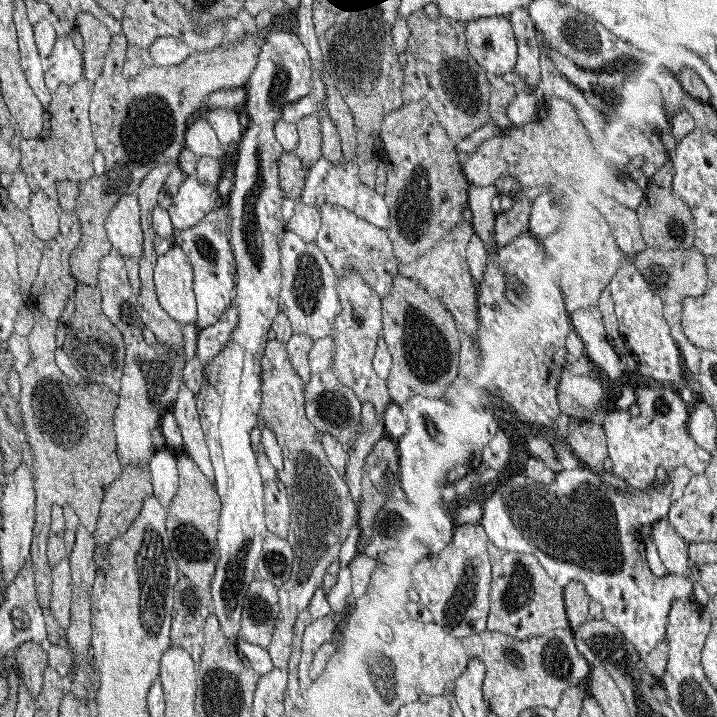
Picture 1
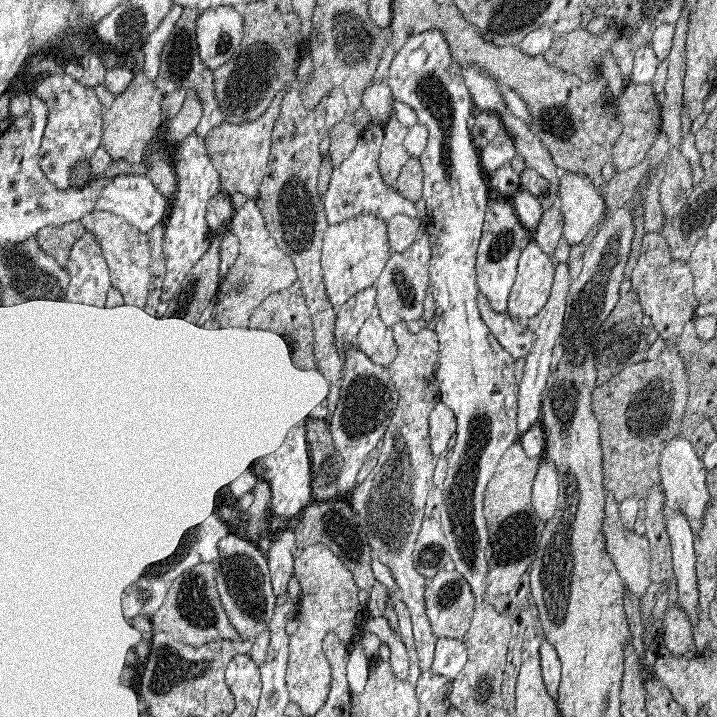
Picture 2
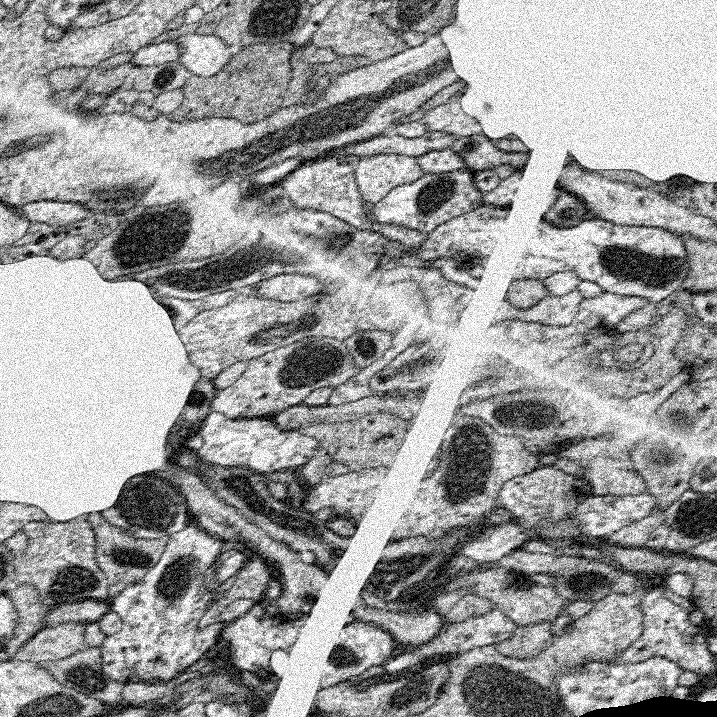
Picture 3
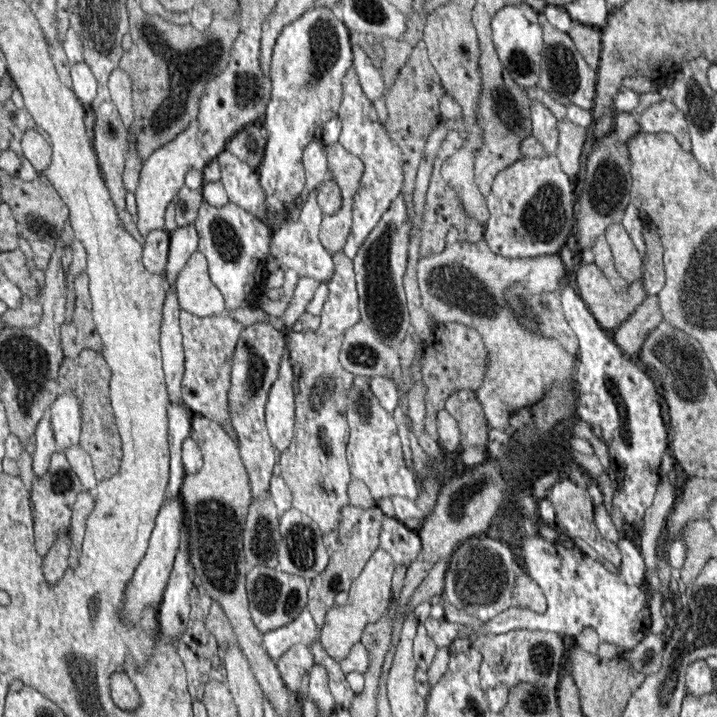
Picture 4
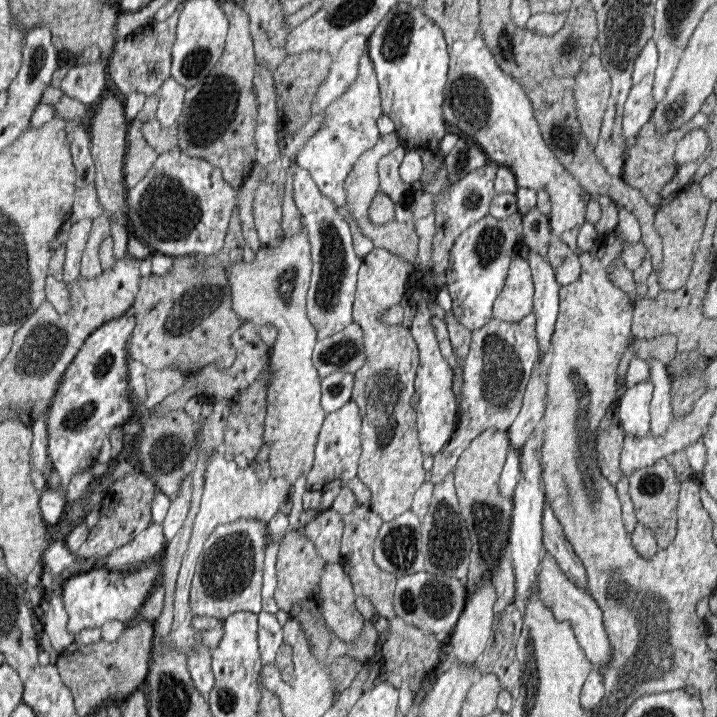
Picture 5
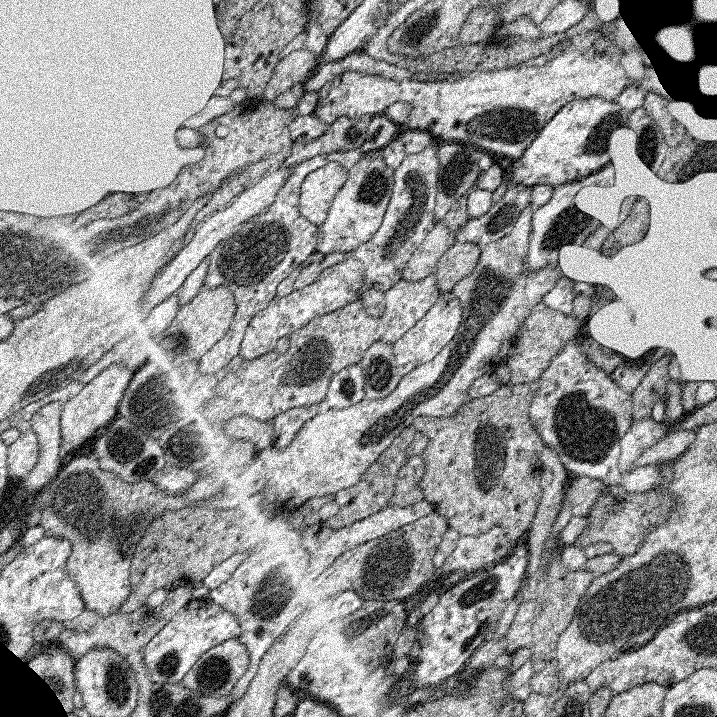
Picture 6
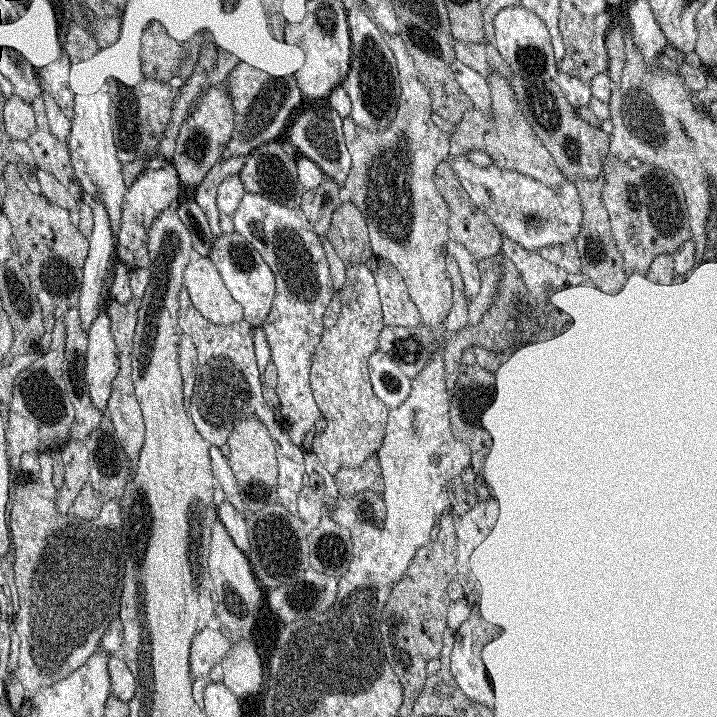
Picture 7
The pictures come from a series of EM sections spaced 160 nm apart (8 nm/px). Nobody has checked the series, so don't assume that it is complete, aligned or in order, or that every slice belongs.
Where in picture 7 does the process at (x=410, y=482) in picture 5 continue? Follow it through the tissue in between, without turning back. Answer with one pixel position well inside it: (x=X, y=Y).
(x=356, y=421)

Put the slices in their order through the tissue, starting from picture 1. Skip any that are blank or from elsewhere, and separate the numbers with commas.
1, 2, 3, 4, 5, 6, 7

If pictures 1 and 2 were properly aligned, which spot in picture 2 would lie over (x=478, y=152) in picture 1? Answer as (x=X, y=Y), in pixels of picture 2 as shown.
(x=234, y=145)

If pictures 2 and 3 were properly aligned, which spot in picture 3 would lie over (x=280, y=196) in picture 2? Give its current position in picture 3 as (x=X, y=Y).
(x=555, y=425)

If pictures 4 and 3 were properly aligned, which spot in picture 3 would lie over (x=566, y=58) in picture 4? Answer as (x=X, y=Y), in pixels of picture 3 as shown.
(x=715, y=527)

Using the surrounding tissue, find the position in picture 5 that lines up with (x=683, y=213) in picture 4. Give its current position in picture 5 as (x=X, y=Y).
(x=38, y=203)

